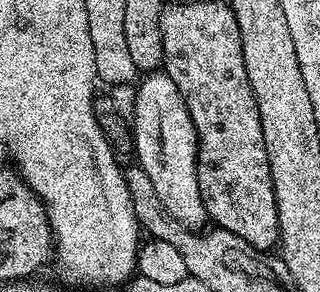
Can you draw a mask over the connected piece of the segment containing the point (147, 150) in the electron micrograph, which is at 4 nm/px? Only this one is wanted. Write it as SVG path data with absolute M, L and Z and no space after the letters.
M145 73L136 86L136 103L132 112L130 125L134 158L142 172L150 176L158 200L166 204L166 212L182 225L203 227L209 217L198 188L196 129L182 100L182 92L178 92L178 84L174 84L166 73Z

